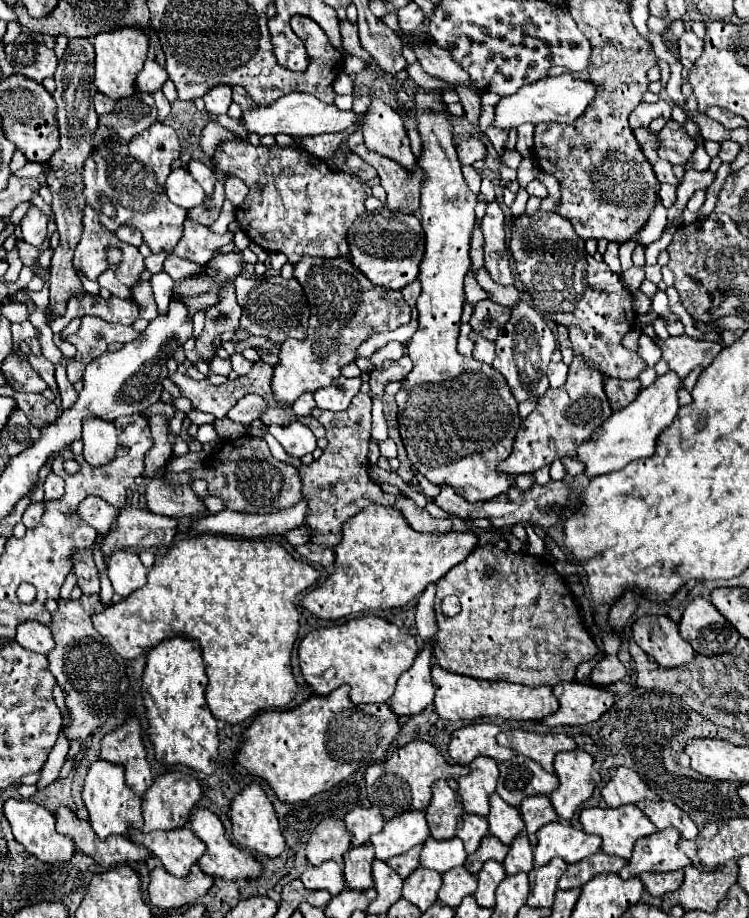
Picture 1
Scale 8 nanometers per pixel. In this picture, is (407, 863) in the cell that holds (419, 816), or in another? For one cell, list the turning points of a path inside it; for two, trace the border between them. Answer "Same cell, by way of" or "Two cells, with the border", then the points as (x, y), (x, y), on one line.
Two cells, with the border (386, 861), (387, 859), (396, 857), (397, 855), (407, 853), (409, 849), (412, 849), (417, 845), (422, 845)

